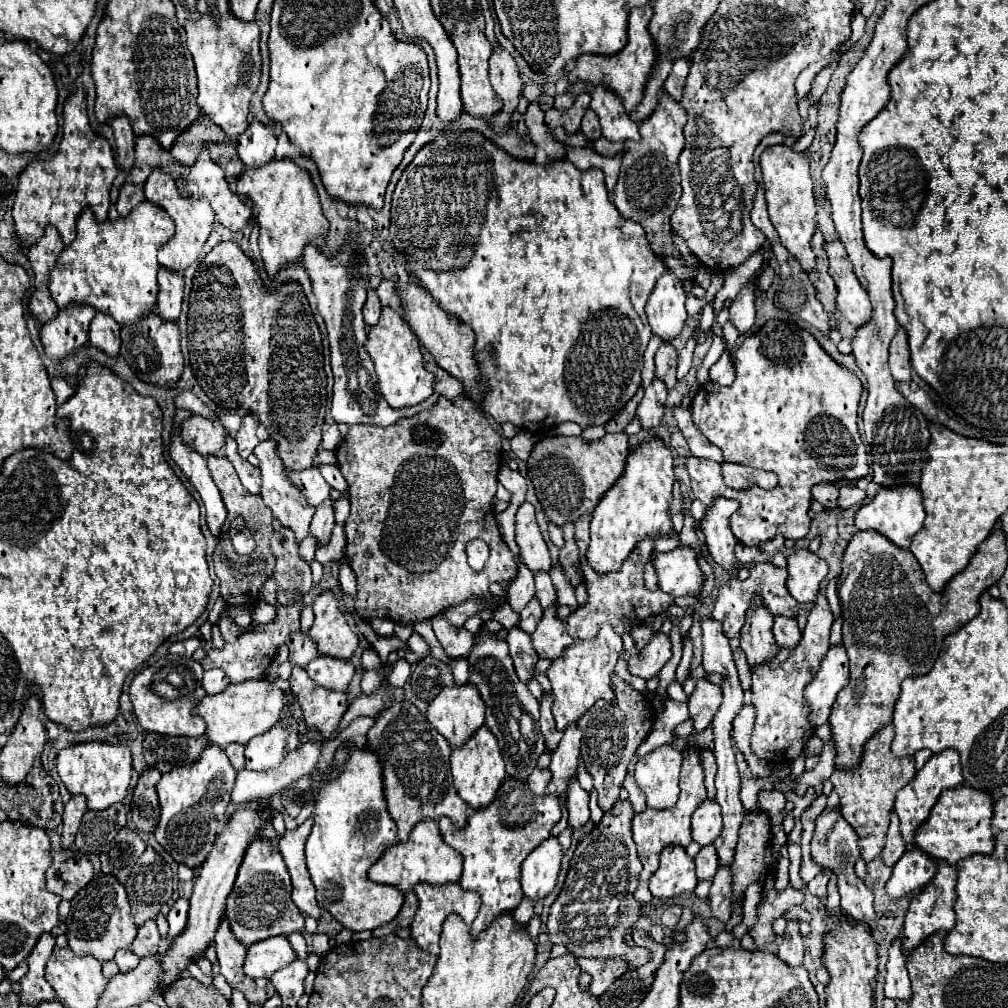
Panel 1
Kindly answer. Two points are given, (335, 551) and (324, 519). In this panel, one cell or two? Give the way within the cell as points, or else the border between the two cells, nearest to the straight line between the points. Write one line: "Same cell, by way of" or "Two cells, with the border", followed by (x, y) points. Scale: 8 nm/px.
Two cells, with the border (317, 550), (321, 549), (322, 547), (325, 547), (326, 545), (328, 545), (328, 543), (330, 543), (332, 531), (334, 530), (334, 527), (337, 525)

